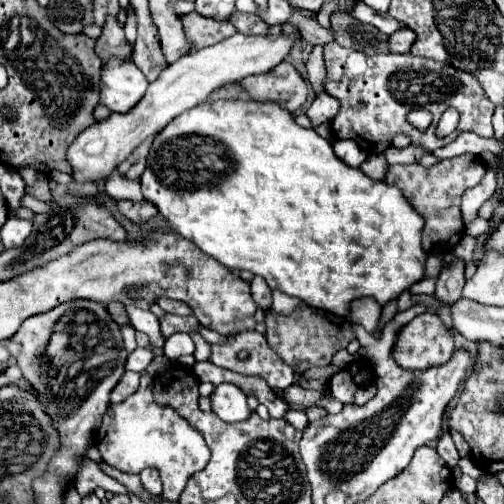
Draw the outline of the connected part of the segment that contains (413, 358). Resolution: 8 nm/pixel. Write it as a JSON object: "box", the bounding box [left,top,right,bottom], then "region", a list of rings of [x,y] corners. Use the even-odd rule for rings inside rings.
{"box":[390,316,454,370],"region":[[[416,316],[410,324],[402,328],[398,334],[398,340],[390,352],[390,356],[398,362],[404,370],[428,370],[432,366],[442,366],[442,362],[448,362],[454,354],[454,334],[452,330],[446,330],[438,316]]]}

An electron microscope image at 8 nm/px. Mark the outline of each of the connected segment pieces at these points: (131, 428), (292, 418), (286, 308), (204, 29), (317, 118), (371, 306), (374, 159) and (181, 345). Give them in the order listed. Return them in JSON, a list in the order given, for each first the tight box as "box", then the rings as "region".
[{"box":[98,374,210,500],"region":[[[142,374],[136,394],[122,404],[112,404],[98,430],[98,450],[106,464],[120,472],[139,474],[146,468],[160,472],[164,492],[162,498],[178,500],[188,478],[200,472],[208,460],[210,450],[202,434],[170,406],[160,406],[152,400],[152,376]]]},{"box":[286,410,308,430],"region":[[[290,410],[288,414],[286,414],[286,422],[290,422],[296,430],[304,430],[306,426],[308,426],[308,416],[304,414],[304,412],[294,412],[294,410]]]},{"box":[272,290,306,314],"region":[[[274,290],[274,292],[272,292],[272,308],[274,308],[276,312],[280,312],[280,314],[290,314],[290,312],[294,312],[298,306],[306,306],[306,304],[300,302],[300,300],[296,300],[296,298],[292,298],[292,296],[288,296],[288,294],[284,294],[284,292],[280,292],[280,290]]]},{"box":[182,12,236,52],"region":[[[196,12],[182,16],[182,24],[184,24],[184,32],[186,32],[188,40],[194,44],[192,52],[218,44],[236,32],[236,28],[230,22],[216,22],[212,18],[204,18]]]},{"box":[306,94,340,128],"region":[[[320,94],[306,110],[306,116],[312,122],[312,128],[316,128],[320,124],[328,124],[330,118],[338,112],[338,108],[340,108],[340,104],[336,102],[336,98],[330,98],[328,94]]]},{"box":[346,298,382,334],"region":[[[362,298],[362,300],[352,302],[352,312],[348,314],[346,320],[354,322],[354,324],[362,324],[364,330],[368,334],[372,334],[378,326],[380,312],[382,312],[382,308],[372,298]]]},{"box":[360,154,388,180],"region":[[[372,154],[366,158],[366,162],[360,166],[360,170],[364,174],[368,174],[370,178],[376,178],[376,180],[384,180],[384,174],[388,172],[388,160],[384,160],[382,154]]]},{"box":[164,332,194,360],"region":[[[176,332],[176,334],[168,336],[166,344],[164,344],[164,354],[170,360],[176,360],[176,358],[180,358],[184,354],[194,354],[194,342],[192,342],[190,334]]]}]

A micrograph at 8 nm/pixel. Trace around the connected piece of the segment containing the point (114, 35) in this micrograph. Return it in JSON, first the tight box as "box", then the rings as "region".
{"box":[96,18,130,62],"region":[[[108,18],[106,26],[102,28],[102,36],[96,40],[96,54],[102,62],[108,58],[126,58],[130,56],[130,44],[124,38],[124,28],[120,26],[118,20]]]}

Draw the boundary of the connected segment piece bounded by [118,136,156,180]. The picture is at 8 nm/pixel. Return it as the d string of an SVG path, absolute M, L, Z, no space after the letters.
M156 136L144 140L144 142L142 142L142 144L140 144L140 146L126 158L120 166L118 166L118 172L124 174L124 176L130 178L130 180L136 180L136 178L144 172L146 158L148 158L148 152L150 152L150 146L152 146L154 138L156 138Z

